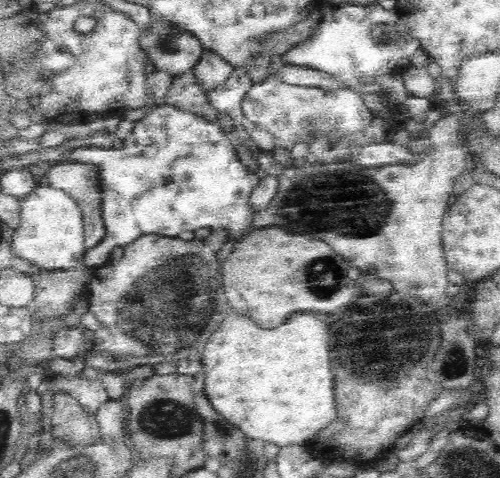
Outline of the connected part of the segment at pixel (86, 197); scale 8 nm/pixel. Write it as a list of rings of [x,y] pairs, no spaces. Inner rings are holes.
[[[63,160],[53,165],[45,178],[49,178],[49,186],[65,191],[77,202],[77,206],[81,209],[81,215],[83,215],[83,245],[85,245],[86,252],[89,252],[91,248],[97,246],[104,239],[106,234],[102,219],[102,192],[101,186],[99,186],[99,169],[93,164],[77,164],[75,161]]]

